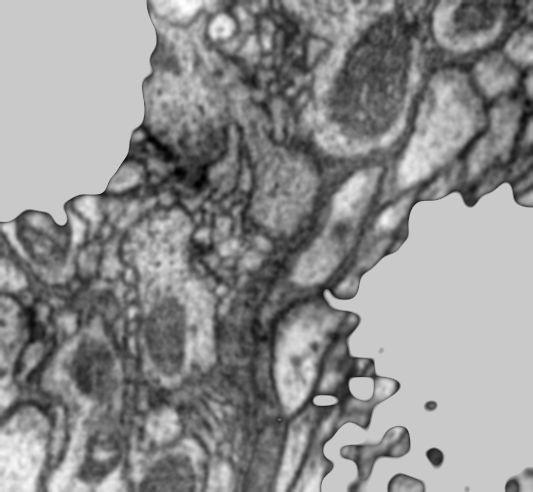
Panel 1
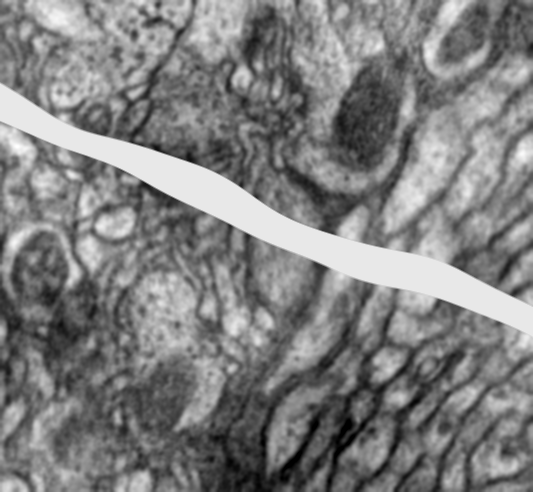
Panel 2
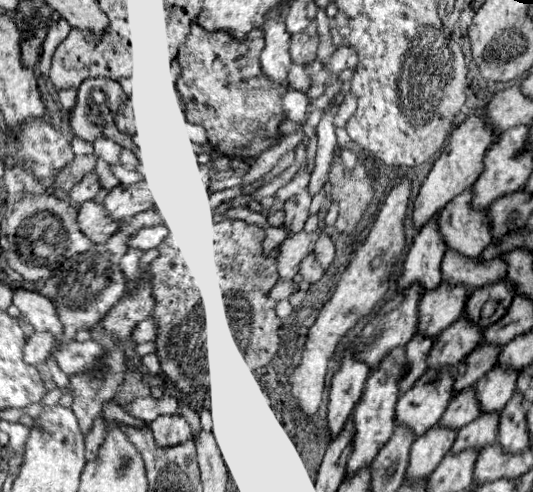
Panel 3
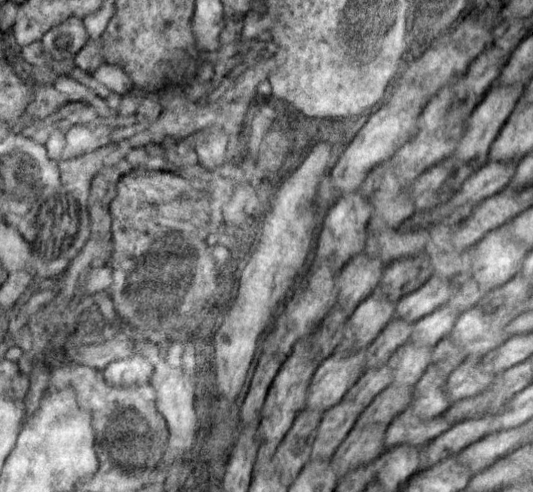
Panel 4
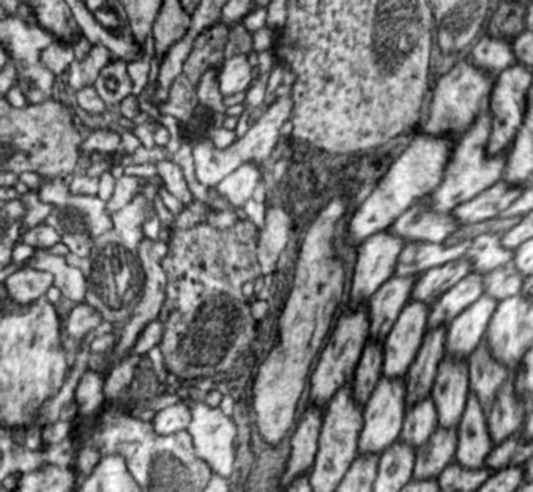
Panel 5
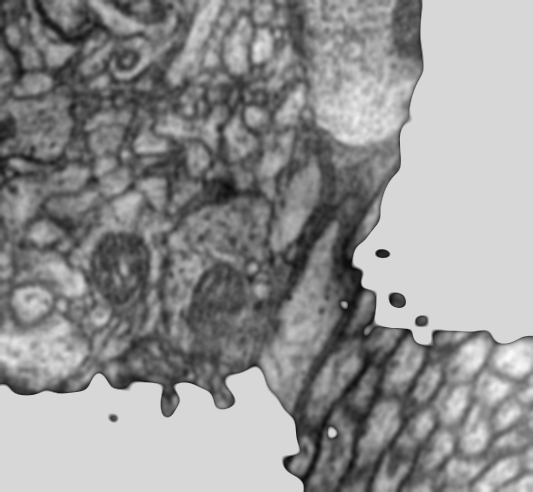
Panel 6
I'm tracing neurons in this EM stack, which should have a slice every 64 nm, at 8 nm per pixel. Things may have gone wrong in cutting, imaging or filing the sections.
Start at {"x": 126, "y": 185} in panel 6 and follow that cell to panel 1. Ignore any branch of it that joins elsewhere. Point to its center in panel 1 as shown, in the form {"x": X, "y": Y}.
{"x": 130, "y": 174}

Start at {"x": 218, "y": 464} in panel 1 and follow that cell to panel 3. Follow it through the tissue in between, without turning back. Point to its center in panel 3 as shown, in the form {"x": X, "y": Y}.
{"x": 214, "y": 473}

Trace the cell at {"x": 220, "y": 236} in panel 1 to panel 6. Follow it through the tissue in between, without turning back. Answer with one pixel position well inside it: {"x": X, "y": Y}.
{"x": 276, "y": 155}

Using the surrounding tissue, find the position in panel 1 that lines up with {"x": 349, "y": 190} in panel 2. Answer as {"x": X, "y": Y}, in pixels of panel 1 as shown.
{"x": 350, "y": 156}

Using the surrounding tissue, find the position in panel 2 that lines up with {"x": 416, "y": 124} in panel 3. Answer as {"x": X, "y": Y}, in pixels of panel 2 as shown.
{"x": 362, "y": 155}

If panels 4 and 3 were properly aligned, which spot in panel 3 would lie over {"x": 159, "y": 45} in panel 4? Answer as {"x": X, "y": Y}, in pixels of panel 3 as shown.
{"x": 234, "y": 104}

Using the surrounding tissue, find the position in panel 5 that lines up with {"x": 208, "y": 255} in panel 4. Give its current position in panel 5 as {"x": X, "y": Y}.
{"x": 251, "y": 314}

